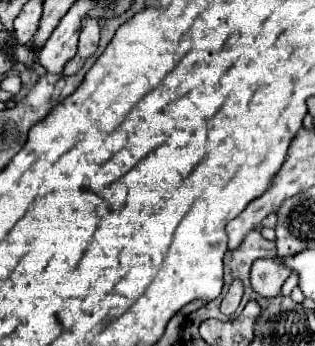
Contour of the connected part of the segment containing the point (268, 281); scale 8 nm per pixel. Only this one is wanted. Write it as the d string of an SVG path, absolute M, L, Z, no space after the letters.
M277 258L257 260L251 266L251 286L257 294L265 298L273 298L281 292L281 286L289 278L289 274L291 274L291 268Z

